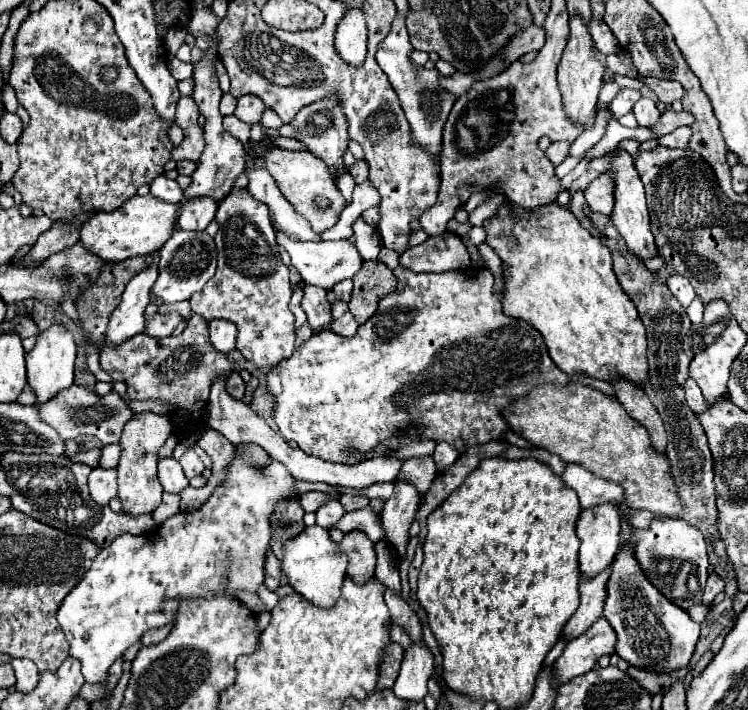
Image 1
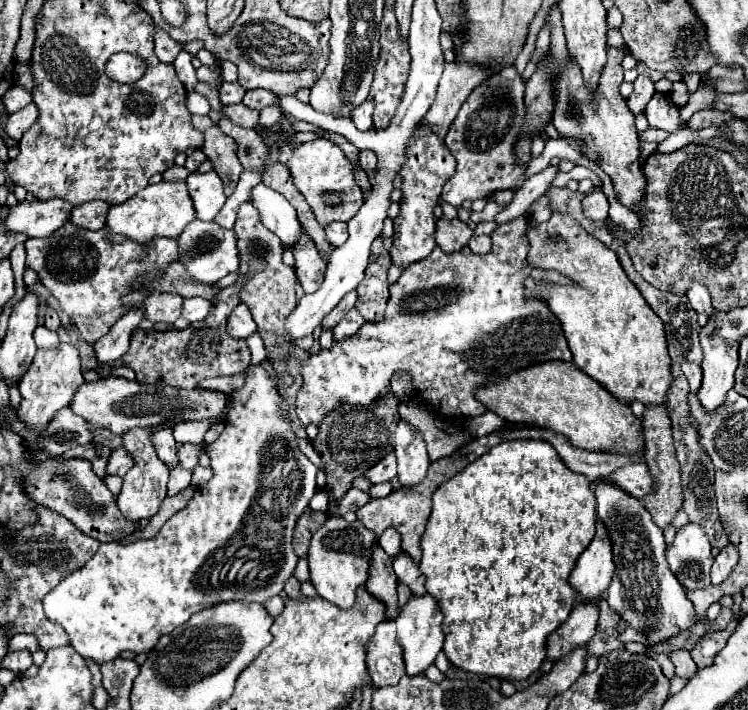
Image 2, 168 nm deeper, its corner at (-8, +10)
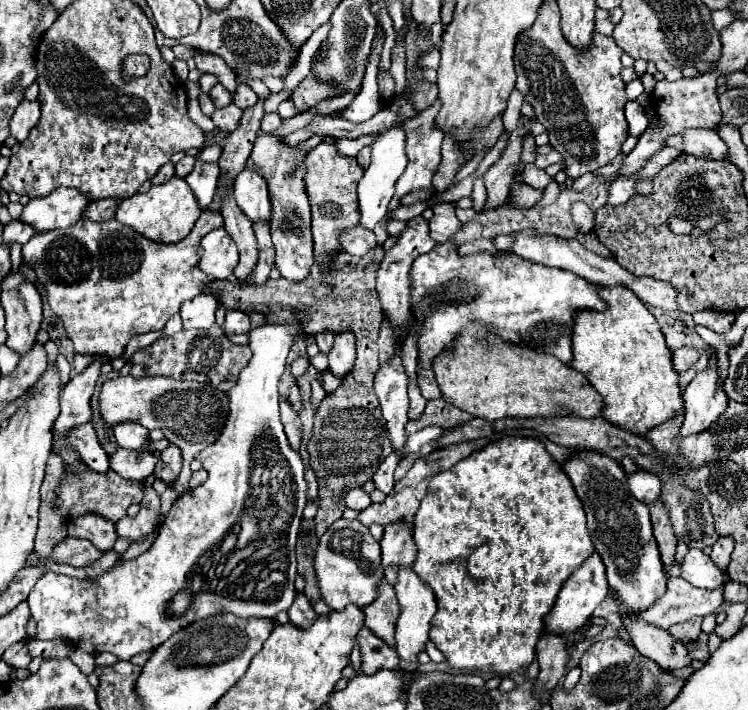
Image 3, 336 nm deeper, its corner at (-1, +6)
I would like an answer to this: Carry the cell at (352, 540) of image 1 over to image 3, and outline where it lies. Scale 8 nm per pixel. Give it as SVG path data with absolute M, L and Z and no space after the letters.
M385 578L379 582L375 600L367 608L363 608L363 612L365 612L365 626L383 640L387 640L389 646L395 646L393 634L395 634L395 620L399 616L399 604L395 590Z

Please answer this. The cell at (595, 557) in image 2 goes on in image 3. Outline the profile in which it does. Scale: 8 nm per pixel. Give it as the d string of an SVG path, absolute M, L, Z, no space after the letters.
M593 552L561 586L561 592L557 596L557 602L551 610L551 616L547 616L547 632L557 632L557 634L569 634L581 628L593 614L593 610L603 602L603 598L609 594L607 578L605 578L605 566L601 562L601 556Z

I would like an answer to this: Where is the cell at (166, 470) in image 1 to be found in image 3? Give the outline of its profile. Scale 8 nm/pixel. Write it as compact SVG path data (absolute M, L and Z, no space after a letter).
M125 422L125 424L119 424L117 428L113 428L113 434L115 434L115 440L121 448L129 448L129 450L145 450L151 446L151 438L149 438L149 432L135 424L135 422Z

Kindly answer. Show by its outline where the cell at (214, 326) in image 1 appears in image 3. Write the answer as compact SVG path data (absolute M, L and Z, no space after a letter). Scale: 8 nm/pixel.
M227 310L223 330L225 330L225 334L247 334L251 330L249 314L239 312L239 310Z

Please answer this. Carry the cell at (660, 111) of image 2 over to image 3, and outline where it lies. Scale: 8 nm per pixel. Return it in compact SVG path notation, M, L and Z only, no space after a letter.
M691 128L687 132L681 132L683 136L683 150L693 156L703 158L715 158L723 160L729 156L725 142L719 138L717 130L711 128Z

